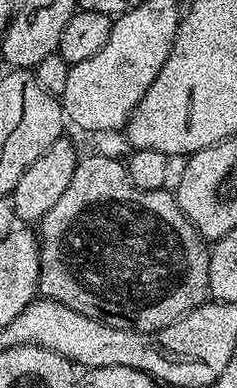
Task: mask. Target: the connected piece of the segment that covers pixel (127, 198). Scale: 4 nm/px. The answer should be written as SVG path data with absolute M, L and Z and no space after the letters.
M84 155L80 159L77 170L73 172L73 182L69 182L69 186L65 189L65 194L61 194L61 198L53 205L53 210L49 210L49 214L45 214L41 223L37 228L39 238L39 292L48 300L56 300L61 302L61 306L69 306L69 310L77 310L77 314L85 314L94 320L103 320L106 324L116 324L119 328L132 328L138 332L159 332L161 329L180 320L183 316L188 316L196 308L197 305L204 303L209 296L209 248L205 243L199 231L187 221L187 215L179 209L179 202L175 199L170 191L158 188L157 190L141 190L137 186L133 186L133 182L127 173L127 165L122 159L114 160L111 156L87 156Z

